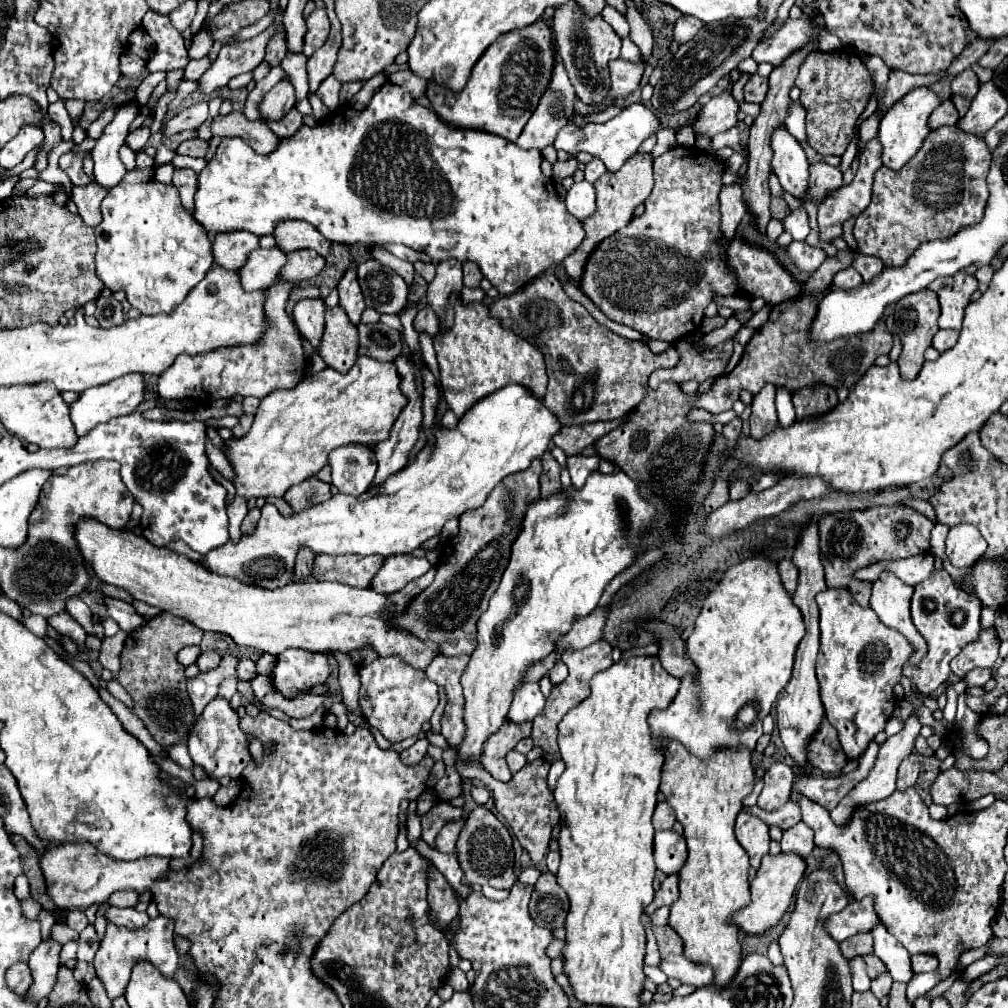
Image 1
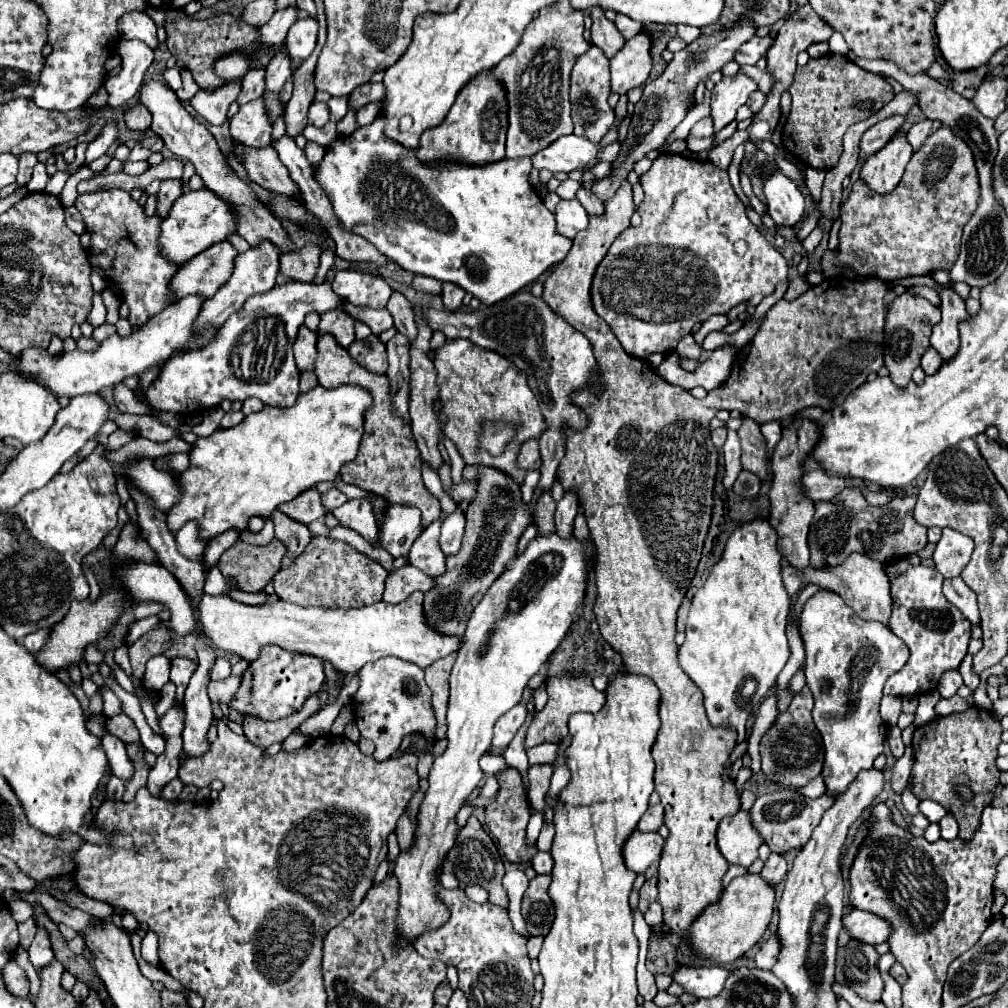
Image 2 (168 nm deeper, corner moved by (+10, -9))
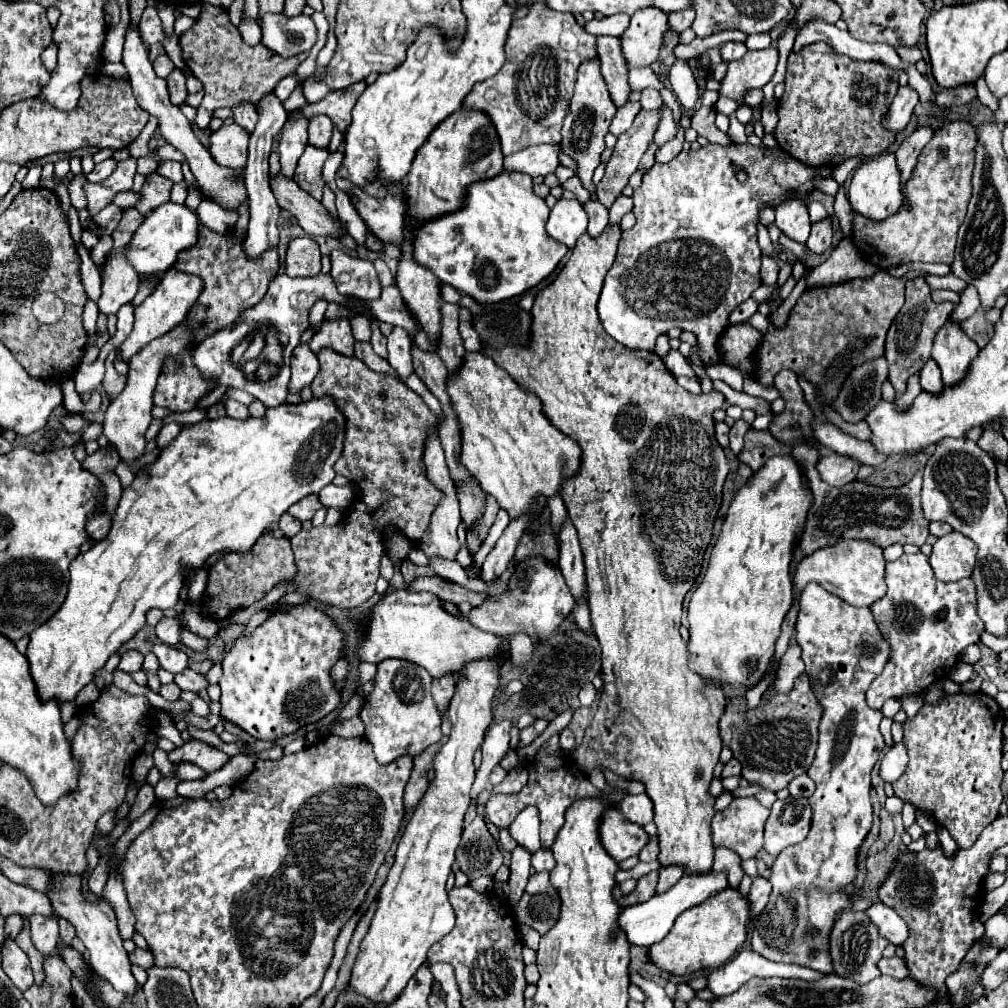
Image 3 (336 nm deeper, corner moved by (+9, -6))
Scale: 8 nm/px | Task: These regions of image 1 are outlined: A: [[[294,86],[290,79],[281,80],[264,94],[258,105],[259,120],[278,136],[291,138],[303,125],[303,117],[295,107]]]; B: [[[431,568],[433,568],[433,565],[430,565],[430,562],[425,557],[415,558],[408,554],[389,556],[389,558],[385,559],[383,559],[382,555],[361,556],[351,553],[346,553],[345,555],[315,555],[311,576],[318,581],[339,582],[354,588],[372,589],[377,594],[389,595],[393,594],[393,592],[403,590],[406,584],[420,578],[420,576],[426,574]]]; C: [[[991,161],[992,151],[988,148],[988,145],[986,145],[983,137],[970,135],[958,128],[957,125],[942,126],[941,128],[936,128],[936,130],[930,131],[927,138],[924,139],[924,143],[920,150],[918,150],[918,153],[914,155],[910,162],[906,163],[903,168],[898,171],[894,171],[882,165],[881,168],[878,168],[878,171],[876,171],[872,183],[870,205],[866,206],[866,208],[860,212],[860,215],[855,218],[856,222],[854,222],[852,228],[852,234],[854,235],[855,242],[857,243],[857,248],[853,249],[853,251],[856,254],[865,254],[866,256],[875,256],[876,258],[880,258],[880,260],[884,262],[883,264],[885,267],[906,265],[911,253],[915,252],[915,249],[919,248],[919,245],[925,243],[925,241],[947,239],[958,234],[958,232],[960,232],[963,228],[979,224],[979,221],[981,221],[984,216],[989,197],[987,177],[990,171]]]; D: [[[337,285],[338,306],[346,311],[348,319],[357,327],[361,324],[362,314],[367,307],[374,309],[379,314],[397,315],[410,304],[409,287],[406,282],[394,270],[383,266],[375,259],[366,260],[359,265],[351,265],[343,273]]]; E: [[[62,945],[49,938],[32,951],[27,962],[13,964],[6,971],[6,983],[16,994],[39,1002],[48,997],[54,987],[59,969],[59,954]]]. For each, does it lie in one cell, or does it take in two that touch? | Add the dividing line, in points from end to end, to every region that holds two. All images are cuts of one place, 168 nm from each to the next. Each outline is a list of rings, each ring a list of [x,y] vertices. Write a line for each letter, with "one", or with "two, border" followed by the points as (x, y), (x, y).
A: two, border (294, 107), (279, 119), (270, 119), (265, 122)
B: two, border (385, 559), (370, 580), (371, 588)
C: one
D: two, border (357, 265), (355, 273), (363, 302), (367, 306)
E: two, border (28, 963), (32, 982), (27, 989), (27, 994)

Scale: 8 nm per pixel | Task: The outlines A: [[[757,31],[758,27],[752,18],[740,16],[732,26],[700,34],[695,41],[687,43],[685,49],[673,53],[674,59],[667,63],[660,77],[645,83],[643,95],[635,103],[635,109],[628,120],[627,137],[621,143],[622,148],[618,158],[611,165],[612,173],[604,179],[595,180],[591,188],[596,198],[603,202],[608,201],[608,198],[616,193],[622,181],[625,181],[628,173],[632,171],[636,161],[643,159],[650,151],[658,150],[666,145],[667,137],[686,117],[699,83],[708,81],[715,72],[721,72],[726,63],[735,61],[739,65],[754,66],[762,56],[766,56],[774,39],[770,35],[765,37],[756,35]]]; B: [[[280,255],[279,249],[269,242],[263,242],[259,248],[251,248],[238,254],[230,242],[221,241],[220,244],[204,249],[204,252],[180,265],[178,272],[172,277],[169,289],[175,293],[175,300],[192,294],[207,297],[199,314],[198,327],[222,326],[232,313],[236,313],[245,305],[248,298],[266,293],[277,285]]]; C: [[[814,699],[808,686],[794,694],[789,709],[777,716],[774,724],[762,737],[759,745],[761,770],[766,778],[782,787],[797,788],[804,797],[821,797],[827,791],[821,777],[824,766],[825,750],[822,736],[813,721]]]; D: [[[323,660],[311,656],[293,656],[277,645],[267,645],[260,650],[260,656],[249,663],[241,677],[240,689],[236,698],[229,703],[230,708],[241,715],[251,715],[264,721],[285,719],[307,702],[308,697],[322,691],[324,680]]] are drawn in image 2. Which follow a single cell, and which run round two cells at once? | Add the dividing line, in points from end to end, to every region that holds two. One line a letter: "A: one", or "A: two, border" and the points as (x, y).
A: two, border (755, 34), (735, 54), (735, 60)
B: two, border (238, 254), (234, 258), (233, 269), (229, 277), (207, 299)
C: two, border (820, 776), (815, 776), (806, 784), (797, 788)
D: one

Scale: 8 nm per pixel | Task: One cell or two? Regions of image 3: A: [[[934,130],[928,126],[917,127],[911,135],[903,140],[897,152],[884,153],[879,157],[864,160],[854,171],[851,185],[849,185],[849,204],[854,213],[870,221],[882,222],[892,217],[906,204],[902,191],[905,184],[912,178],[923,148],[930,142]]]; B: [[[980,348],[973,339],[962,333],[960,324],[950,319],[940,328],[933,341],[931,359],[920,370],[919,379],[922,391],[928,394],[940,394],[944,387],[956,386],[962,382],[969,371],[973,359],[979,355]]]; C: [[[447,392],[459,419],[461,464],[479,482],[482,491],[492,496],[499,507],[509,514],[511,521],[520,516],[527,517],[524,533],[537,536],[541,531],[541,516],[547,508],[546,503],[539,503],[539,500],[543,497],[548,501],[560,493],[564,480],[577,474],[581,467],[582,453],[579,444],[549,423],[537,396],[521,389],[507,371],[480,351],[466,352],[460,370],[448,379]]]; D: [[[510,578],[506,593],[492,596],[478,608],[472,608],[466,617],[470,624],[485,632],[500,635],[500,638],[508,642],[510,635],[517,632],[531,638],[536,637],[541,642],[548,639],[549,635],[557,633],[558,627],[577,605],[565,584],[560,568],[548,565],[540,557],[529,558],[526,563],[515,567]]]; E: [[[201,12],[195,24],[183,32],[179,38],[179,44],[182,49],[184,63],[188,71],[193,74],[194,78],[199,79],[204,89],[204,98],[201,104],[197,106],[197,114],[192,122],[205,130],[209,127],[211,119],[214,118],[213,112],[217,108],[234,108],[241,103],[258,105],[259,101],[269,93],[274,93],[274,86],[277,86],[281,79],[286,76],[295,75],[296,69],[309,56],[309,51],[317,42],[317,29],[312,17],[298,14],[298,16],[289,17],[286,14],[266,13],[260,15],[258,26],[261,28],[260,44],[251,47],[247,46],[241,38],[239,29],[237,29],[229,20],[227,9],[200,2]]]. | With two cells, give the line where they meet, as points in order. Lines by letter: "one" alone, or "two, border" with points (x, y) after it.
A: two, border (894, 154), (899, 187), (902, 190)
B: two, border (931, 359), (940, 372), (944, 386)
C: one
D: one
E: two, border (259, 44), (284, 57), (292, 56), (299, 52), (308, 53)

